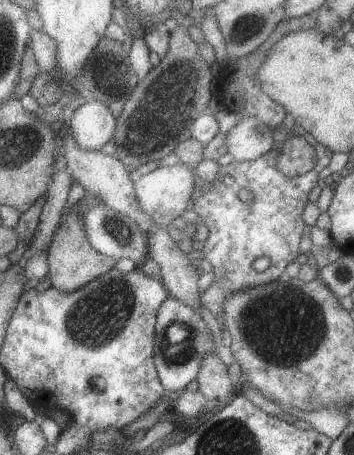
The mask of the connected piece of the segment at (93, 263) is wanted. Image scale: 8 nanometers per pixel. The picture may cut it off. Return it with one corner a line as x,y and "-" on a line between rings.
84,196
69,208
69,211
65,211
61,215
60,224
55,230
53,239
51,239
49,249
47,249
46,259
49,267
49,280
51,281
51,286
55,287
57,291
63,291
63,293
75,291
85,283
89,283
92,279
109,271
115,265
116,259
95,251
87,243
87,237
85,236
85,231
83,231
83,223
81,223
81,211
91,207
91,205
103,205
103,203
99,199
95,199
95,197

